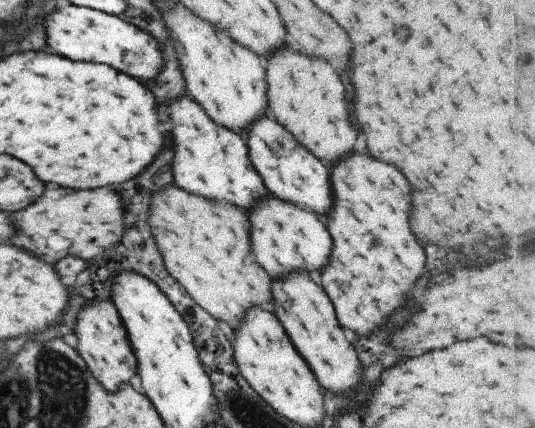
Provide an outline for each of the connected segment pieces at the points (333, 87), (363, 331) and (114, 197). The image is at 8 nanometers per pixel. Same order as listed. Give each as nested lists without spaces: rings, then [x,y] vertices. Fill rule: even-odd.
[[[286,48],[268,60],[266,74],[268,108],[274,120],[292,132],[304,148],[326,164],[336,164],[354,152],[358,132],[350,124],[346,88],[330,64],[324,60],[308,60],[308,56]]]
[[[354,154],[332,168],[332,184],[338,200],[338,204],[334,204],[334,212],[328,216],[328,232],[332,234],[334,248],[326,272],[322,272],[320,276],[320,284],[334,304],[340,324],[344,328],[350,328],[358,336],[368,336],[370,332],[380,328],[380,324],[388,320],[388,316],[392,316],[406,304],[426,264],[424,248],[416,242],[410,230],[412,190],[406,178],[396,172],[394,166],[360,154]]]
[[[46,188],[46,192],[34,204],[9,214],[16,228],[10,238],[12,244],[28,252],[38,252],[38,256],[46,256],[46,260],[50,262],[58,262],[58,256],[68,254],[90,260],[108,251],[110,246],[120,243],[128,223],[124,212],[126,210],[122,204],[122,196],[108,188],[78,192],[70,188]],[[28,242],[34,248],[30,248]],[[54,244],[58,246],[58,254]]]

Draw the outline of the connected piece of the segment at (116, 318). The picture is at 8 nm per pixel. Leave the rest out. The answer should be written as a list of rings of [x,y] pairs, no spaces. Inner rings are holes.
[[[102,300],[84,308],[84,312],[78,316],[76,338],[78,338],[76,350],[86,360],[92,376],[108,392],[116,392],[122,384],[128,384],[130,378],[136,374],[136,366],[138,366],[136,357],[130,348],[128,334],[124,330],[117,308],[111,300]]]

